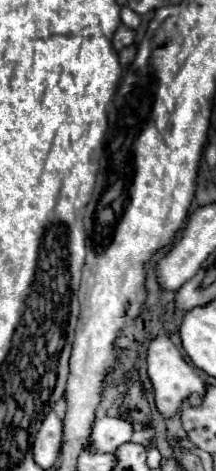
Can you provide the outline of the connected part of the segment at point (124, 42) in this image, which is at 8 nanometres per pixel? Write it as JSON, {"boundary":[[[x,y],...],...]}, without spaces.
{"boundary":[[[118,27],[118,31],[114,33],[114,39],[112,39],[112,45],[116,51],[122,51],[124,47],[132,45],[132,39],[134,39],[132,31],[128,31],[126,27]]]}

